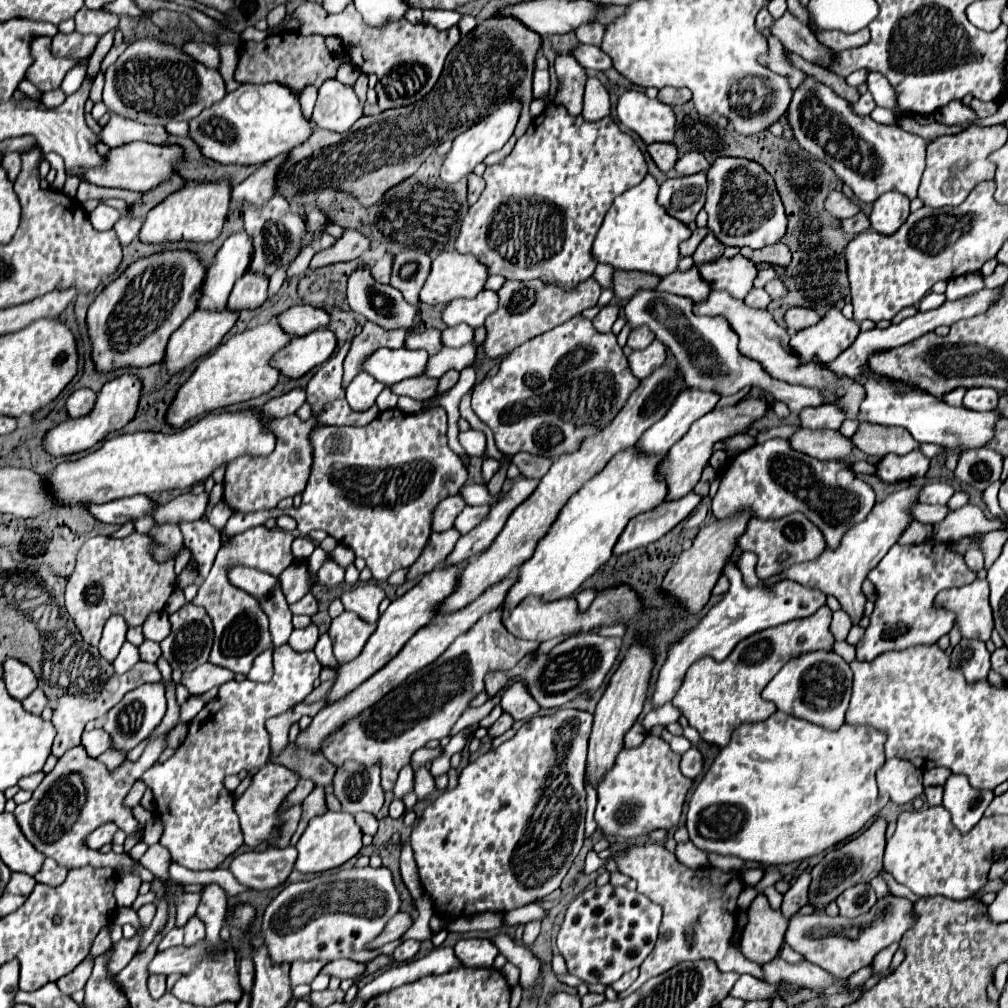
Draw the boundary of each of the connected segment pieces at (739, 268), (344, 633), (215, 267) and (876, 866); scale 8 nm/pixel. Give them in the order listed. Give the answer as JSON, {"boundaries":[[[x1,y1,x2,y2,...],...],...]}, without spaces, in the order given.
{"boundaries":[[[741,254,701,264,699,272,705,280,713,282,713,290,727,290,737,300,743,300,751,292,757,278,757,266]],[[343,612,337,616,331,626,329,634,333,640,333,654,339,664,353,660,365,646,367,638,373,634,373,626,355,616,353,612]],[[237,232,225,240,217,250,213,264,205,272,201,296,197,302,199,310,221,312,227,306,227,296,235,286,235,280,247,272,253,256,253,244,245,232]],[[881,818,875,820,861,836,845,842,841,848,831,850,825,854,825,858,811,870,813,882,809,886,809,904,815,908,815,912,823,912,829,902,837,900,841,892,851,888,859,882,869,882,875,878,883,868,883,848,885,848,885,828,887,822]]]}

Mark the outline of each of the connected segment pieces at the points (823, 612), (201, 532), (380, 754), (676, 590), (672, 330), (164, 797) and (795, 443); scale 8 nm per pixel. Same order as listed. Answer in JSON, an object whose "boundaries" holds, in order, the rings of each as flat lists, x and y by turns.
{"boundaries":[[[823,606,819,612,805,616,803,620,791,620,775,628,765,628,751,638,747,636,723,662,717,662,711,656,697,660,687,670,683,684,673,698,673,704,681,710,681,714,689,720,689,726,693,726,705,742,723,748,731,740,735,728,741,724,763,722,775,714,775,704,763,700,761,690,789,660,813,650,833,648,835,638,829,632,829,624,831,610,829,606]],[[207,520,181,522,179,526,181,526,187,548,191,550,195,562,199,564,199,578,205,580,215,560,215,552,221,546,221,538,219,538,221,534]],[[499,610,483,616,467,634,459,636,435,662,431,662,427,668,407,676,407,680,403,684,399,684,397,688,393,688,393,692,389,692,383,700,379,700,377,704,373,704,371,708,361,712,359,718,349,720,337,734,333,734,331,738,327,738,323,742,321,752,325,754,325,758,329,762,333,762,335,766,341,766,347,760,355,760,355,762,365,764,365,766,379,764,383,790,385,792,393,790,393,786,397,782,397,774,405,764,409,764,411,754,415,750,423,748,429,740,445,738,453,730,453,726,459,720,459,716,463,714,463,710,467,710,471,706,471,700,479,692,485,692,487,672,507,672,511,668,515,668,525,654,533,652,539,646,539,642,519,640,519,638,511,636,507,632,507,628,503,628,503,622,499,620,499,616,501,616]],[[739,514,727,520,717,520,705,528,701,528,701,532,697,534,691,550,685,550,679,558,679,562,667,572,665,580,663,580,663,588,673,596,679,598,691,612,701,610,709,596,711,590,719,578,719,574,723,572,723,564,725,560,731,556,733,546,737,544,737,536,741,536,745,532,747,520,751,518,751,514]],[[643,290,635,292,631,300,627,300,623,312,627,324,631,328,649,326,657,340,661,340,675,356,677,366,685,376,685,384,689,388,703,388,703,392,719,392,719,396,737,394,743,388,759,388,773,398,785,402,791,412,799,412,805,406,819,406,827,400,819,394,819,390,795,386,783,380,775,380,769,372,763,372,763,366,757,360,747,360,747,356,739,356,739,336,731,332,731,326,721,316,695,316,693,314,693,300,685,296,675,296,659,290]],[[283,644,281,648,273,650,273,664,275,664,275,676,267,684,251,682,251,680,231,680,219,688,219,694,209,700,203,710,191,720,189,732,183,740,183,744,175,750,175,754,165,760,163,764,155,764,149,768,141,778,145,784,153,790,155,796,155,818,163,824,163,834,159,838,159,844,165,846,171,852,171,860,191,868,191,870,211,870,217,868,227,856,231,856,241,844,243,844,243,832,239,818,235,816,235,800,231,792,225,788,223,780,227,776,239,774,241,770,249,768,261,768,269,762,269,732,265,728,265,722,273,716,279,716,287,710,291,710,295,704,303,702,303,698,313,690,315,678,319,678,321,662,317,660,315,652,295,652,289,644]],[[801,428,789,440,795,450,819,460,845,460,855,450,853,440,843,436,839,430]]]}

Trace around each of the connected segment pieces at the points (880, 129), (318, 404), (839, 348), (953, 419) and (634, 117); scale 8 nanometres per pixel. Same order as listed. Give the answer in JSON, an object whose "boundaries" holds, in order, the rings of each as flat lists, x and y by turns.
{"boundaries":[[[805,76,799,90,793,92,793,100,787,110,787,124,791,126,793,136,799,142,799,146,803,150,807,150,811,156,815,156,817,160,823,160,827,166,831,166,835,170,835,174,843,180,843,184,847,184,859,200,871,204,877,196,881,196,883,192,889,192,889,190,897,190,909,198,917,196,919,180,921,180,921,174,925,168,927,140,923,140,917,134,905,132,897,124,885,126,885,124,875,122,871,116,855,114,853,106,845,98,837,96,829,86,825,86,817,78]],[[349,342,345,346,341,346,341,348,337,348,331,354,331,358,321,364,317,374,307,384,307,402,311,404,313,418,317,418,317,408,323,408,331,400,345,396,343,366,341,364,343,364,343,360,347,356,347,350,349,350]],[[831,306,821,316,819,324,799,330,799,334,795,332,789,346,803,362,809,362,813,356,817,356,819,362,831,362,851,346,857,334,859,324,845,318,837,306]],[[859,380,859,382,867,390,865,400,861,402,861,420,881,426,901,426,909,430,917,442,933,442,943,446,949,456,947,468,951,472,955,470,959,452,963,448,981,448,985,446,987,440,993,438,993,426,997,420,991,412,971,412,967,408,953,408,927,394,911,390,895,392,895,388,881,382,871,382,871,380]],[[623,92,617,100,617,116,621,124,639,134,645,144,673,142,675,114,671,106,647,98,645,92]]]}

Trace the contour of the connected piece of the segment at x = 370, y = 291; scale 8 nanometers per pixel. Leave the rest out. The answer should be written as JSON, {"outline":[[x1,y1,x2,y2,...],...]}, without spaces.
{"outline":[[361,264,355,268,355,272,349,276,349,282,347,282,347,300,349,300,349,306,365,316,367,320,383,326,383,328,407,328,411,330,413,326,413,316,417,312,417,308,413,308,411,304,407,304,403,300,403,294,397,290,397,288,391,288,391,284,379,284,373,276,371,276,371,266,369,264]]}

